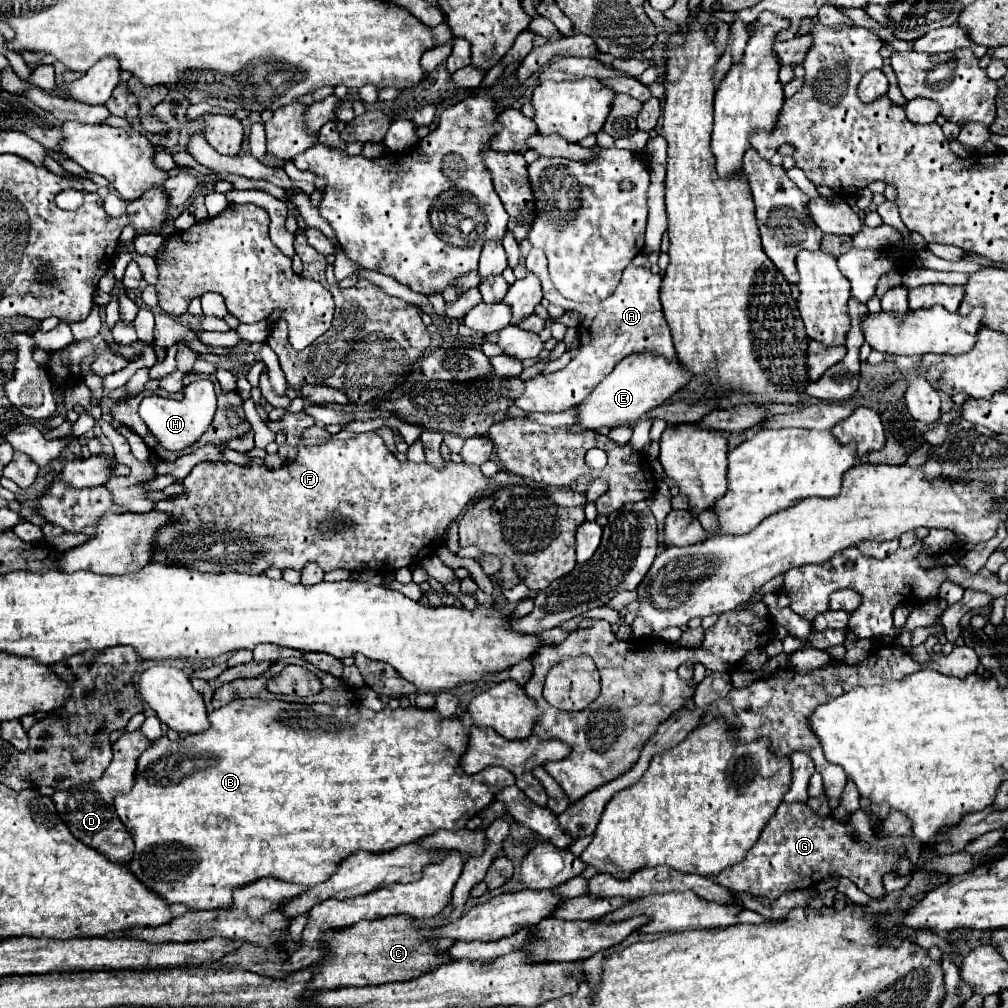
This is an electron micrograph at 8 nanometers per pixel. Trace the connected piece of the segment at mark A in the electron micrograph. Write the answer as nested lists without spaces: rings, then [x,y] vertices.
[[[532,248],[528,258],[526,258],[526,268],[532,270],[540,282],[542,282],[542,292],[544,298],[554,304],[562,306],[566,312],[574,310],[580,316],[580,348],[576,358],[570,360],[570,364],[558,372],[552,374],[538,374],[530,380],[524,382],[524,392],[520,394],[514,404],[524,410],[524,412],[564,412],[578,404],[580,400],[586,398],[586,394],[604,378],[610,374],[610,370],[624,360],[630,354],[640,354],[640,352],[650,352],[654,356],[664,356],[666,360],[676,358],[672,338],[670,338],[670,328],[664,320],[662,306],[660,306],[660,274],[652,274],[648,268],[638,268],[638,266],[628,266],[622,274],[622,280],[616,288],[616,292],[606,298],[604,302],[598,304],[580,304],[580,302],[570,302],[550,282],[548,276],[548,262],[542,250]]]

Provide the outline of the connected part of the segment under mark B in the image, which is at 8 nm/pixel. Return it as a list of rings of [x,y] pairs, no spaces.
[[[236,698],[234,702],[210,712],[208,720],[212,726],[194,736],[180,738],[176,742],[168,740],[166,736],[160,736],[154,740],[144,754],[138,760],[136,766],[136,778],[130,792],[118,792],[114,796],[114,810],[122,824],[128,828],[130,836],[134,838],[134,856],[126,864],[128,870],[152,892],[156,892],[160,898],[164,898],[168,904],[186,904],[188,908],[196,910],[214,910],[214,908],[226,908],[232,904],[232,888],[250,884],[264,876],[274,876],[282,882],[290,884],[302,884],[302,886],[316,886],[318,882],[324,882],[330,878],[330,874],[336,870],[338,862],[342,862],[348,854],[356,850],[366,852],[386,852],[394,850],[402,844],[416,842],[418,838],[432,834],[440,828],[446,830],[460,830],[464,828],[466,820],[486,808],[494,794],[510,784],[514,784],[514,774],[506,768],[492,766],[484,768],[478,774],[470,776],[460,770],[458,756],[466,748],[468,728],[464,728],[458,718],[442,718],[436,710],[418,710],[414,706],[410,708],[396,708],[390,710],[388,706],[380,712],[364,710],[362,714],[352,714],[350,708],[340,706],[328,706],[328,704],[292,704],[292,702],[280,702],[280,700],[258,700],[258,698]]]

